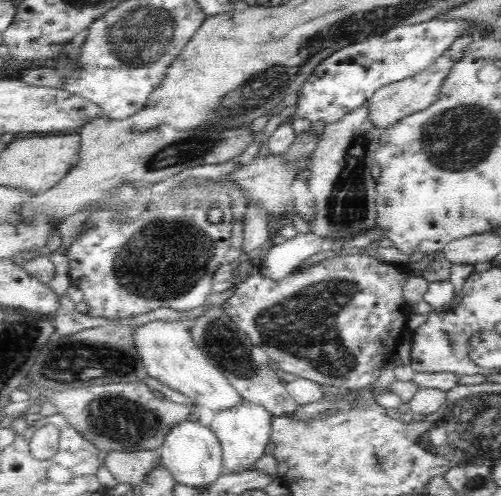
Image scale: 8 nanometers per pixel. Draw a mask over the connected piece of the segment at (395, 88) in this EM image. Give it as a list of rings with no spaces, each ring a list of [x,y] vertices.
[[[444,52],[430,66],[426,66],[422,72],[416,72],[412,76],[406,76],[402,80],[396,80],[396,82],[378,88],[367,101],[373,123],[383,129],[388,124],[400,120],[402,116],[410,114],[410,112],[416,112],[420,108],[430,106],[439,97],[446,77],[457,62],[458,58],[454,58],[449,53]]]

